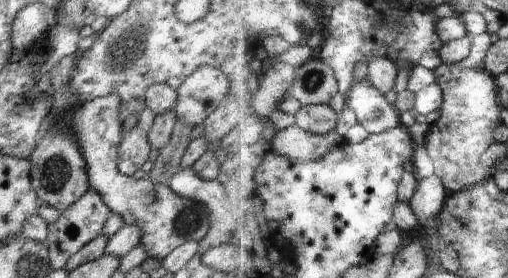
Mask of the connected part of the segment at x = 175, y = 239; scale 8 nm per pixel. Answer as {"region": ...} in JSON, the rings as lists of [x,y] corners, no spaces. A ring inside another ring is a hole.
{"region":[[[107,95],[89,102],[76,102],[73,108],[68,108],[65,112],[58,114],[57,119],[67,126],[75,138],[80,153],[84,157],[85,173],[91,189],[98,193],[112,214],[116,213],[122,217],[124,225],[138,226],[142,229],[139,245],[143,243],[145,246],[147,258],[164,259],[184,242],[199,242],[206,235],[209,228],[208,209],[203,204],[176,195],[168,185],[154,184],[150,179],[137,180],[120,173],[117,161],[119,159],[119,143],[122,141],[123,132],[122,122],[119,121],[118,114],[119,99],[115,95]]]}

